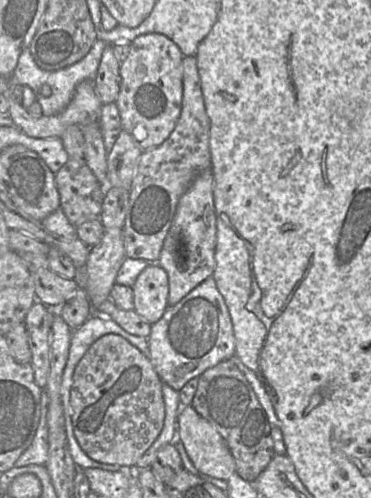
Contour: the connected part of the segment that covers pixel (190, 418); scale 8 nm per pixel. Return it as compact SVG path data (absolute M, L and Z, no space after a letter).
M183 406L177 419L177 438L180 440L194 466L214 478L228 480L235 471L235 460L221 435L191 406Z

